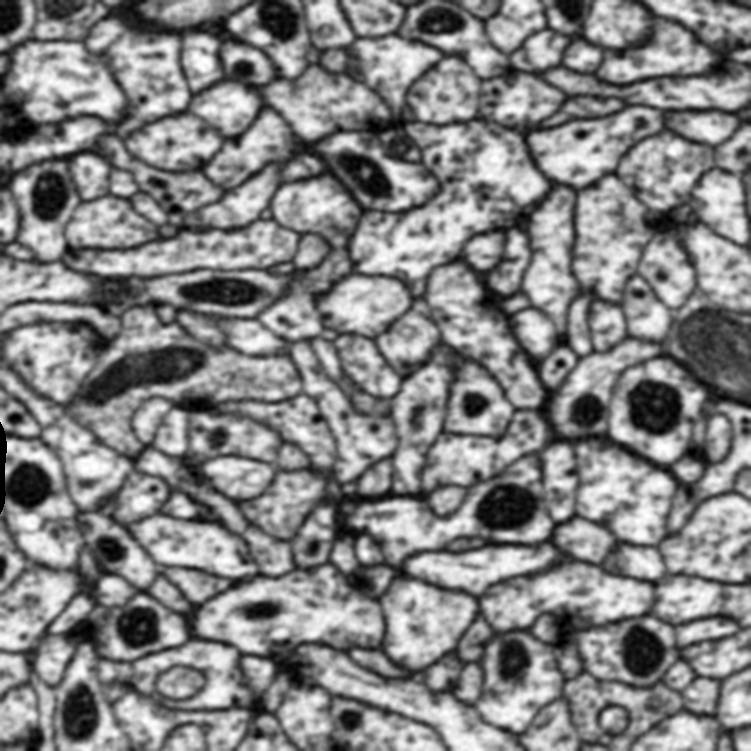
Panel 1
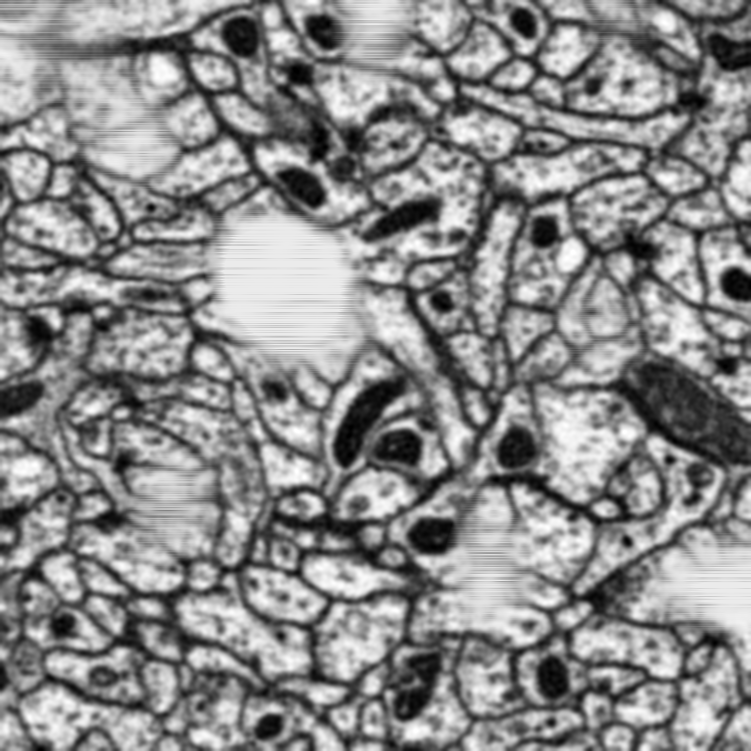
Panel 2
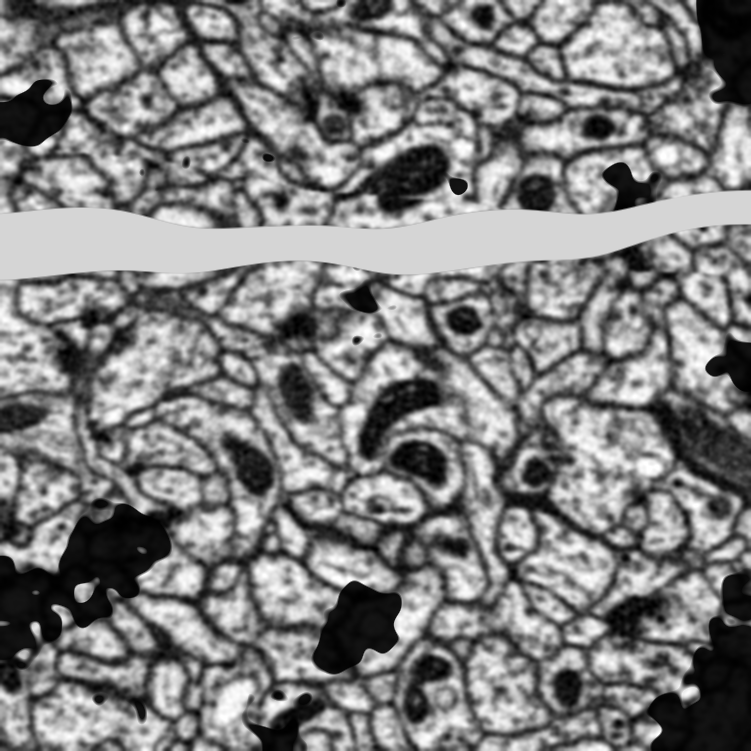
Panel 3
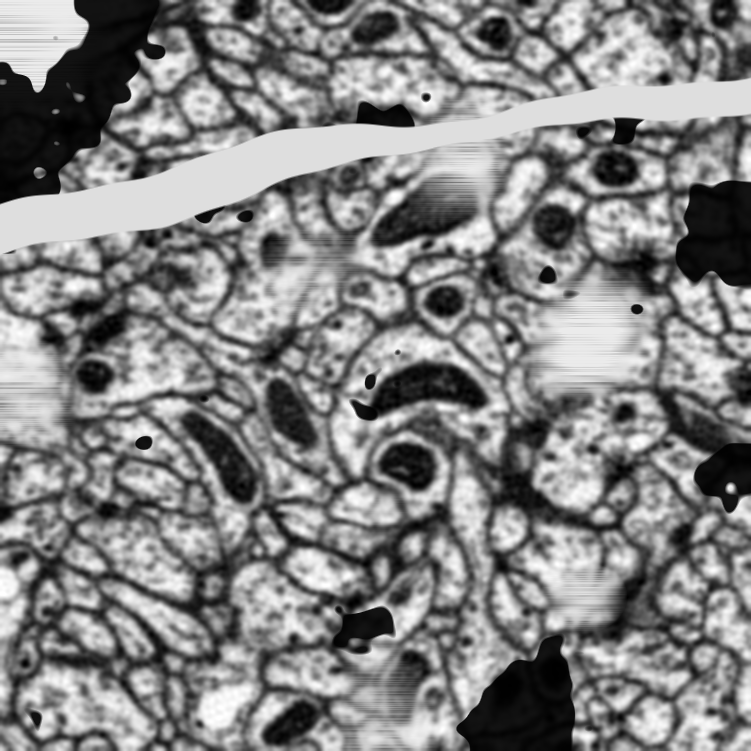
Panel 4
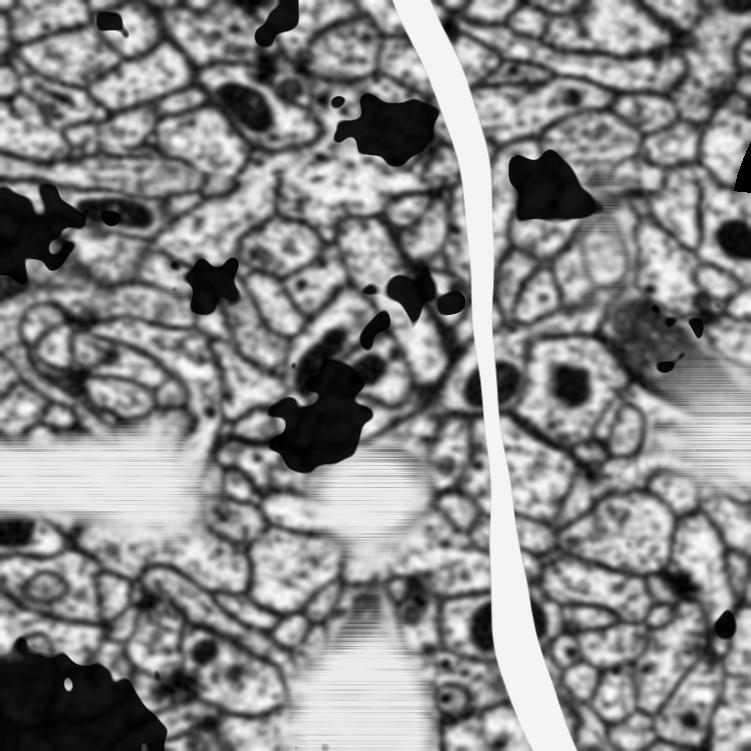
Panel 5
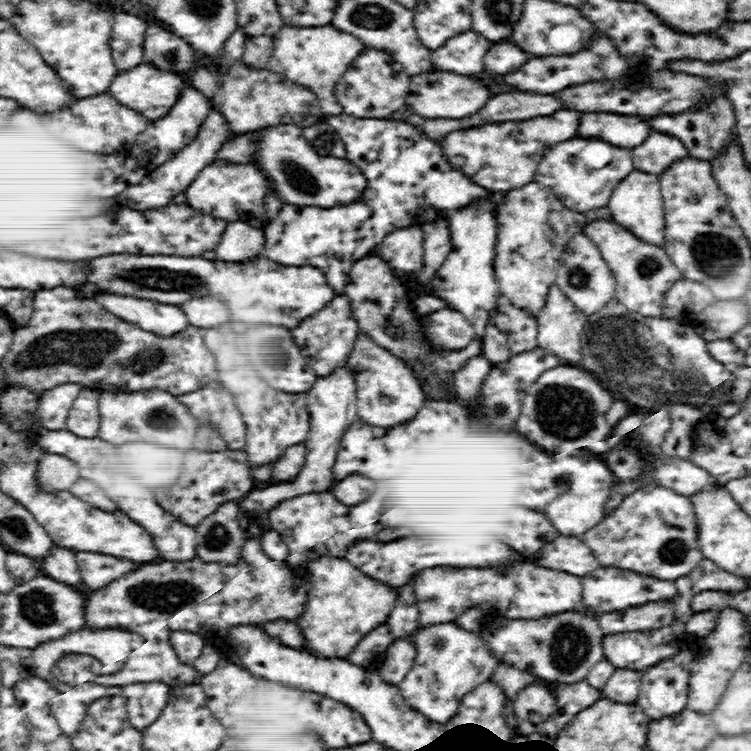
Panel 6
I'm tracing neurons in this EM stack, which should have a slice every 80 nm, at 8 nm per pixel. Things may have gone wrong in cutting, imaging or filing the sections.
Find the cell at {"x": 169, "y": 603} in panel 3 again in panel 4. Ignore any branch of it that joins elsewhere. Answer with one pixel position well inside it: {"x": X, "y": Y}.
{"x": 183, "y": 633}

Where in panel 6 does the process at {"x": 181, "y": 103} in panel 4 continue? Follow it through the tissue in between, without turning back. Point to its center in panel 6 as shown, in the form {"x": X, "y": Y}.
{"x": 152, "y": 92}

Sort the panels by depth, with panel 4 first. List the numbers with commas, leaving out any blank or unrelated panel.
4, 3, 2, 5, 1, 6

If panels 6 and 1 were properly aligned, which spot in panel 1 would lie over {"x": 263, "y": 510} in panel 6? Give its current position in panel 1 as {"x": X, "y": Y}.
{"x": 357, "y": 519}

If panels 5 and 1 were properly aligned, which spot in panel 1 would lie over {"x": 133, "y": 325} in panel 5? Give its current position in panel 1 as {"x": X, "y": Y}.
{"x": 241, "y": 403}

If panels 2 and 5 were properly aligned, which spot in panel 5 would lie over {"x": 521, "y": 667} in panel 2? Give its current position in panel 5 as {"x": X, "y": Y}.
{"x": 457, "y": 610}

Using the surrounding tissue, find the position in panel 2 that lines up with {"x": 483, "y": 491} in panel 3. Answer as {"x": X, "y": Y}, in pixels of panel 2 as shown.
{"x": 463, "y": 476}

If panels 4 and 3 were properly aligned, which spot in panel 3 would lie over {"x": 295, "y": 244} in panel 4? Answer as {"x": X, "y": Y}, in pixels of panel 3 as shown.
{"x": 302, "y": 196}

